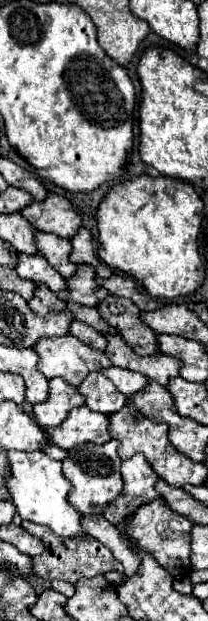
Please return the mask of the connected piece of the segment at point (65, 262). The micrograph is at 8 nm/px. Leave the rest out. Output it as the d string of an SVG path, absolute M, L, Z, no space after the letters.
M37 231L37 233L35 233L35 239L37 239L39 253L45 255L45 259L47 259L65 279L69 279L69 277L77 271L77 265L69 261L69 253L71 253L71 241L69 241L69 239L57 237L57 235L53 235L53 233L43 233L43 231Z

